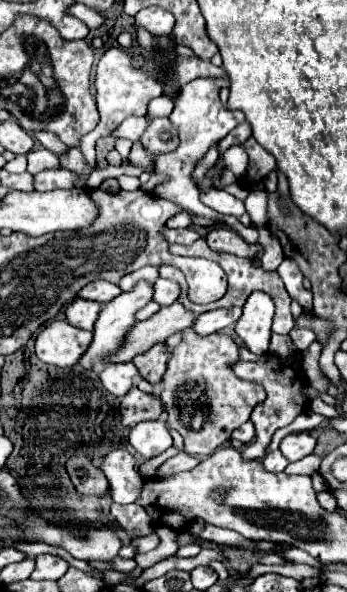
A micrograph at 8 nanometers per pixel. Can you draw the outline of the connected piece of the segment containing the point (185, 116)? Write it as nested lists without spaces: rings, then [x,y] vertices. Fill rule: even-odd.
[[[198,78],[198,80],[192,80],[188,82],[186,86],[180,88],[180,94],[176,96],[174,100],[174,112],[170,114],[170,122],[174,124],[174,128],[178,130],[178,136],[180,136],[180,144],[176,150],[168,152],[168,154],[160,154],[160,158],[152,158],[152,154],[148,154],[148,150],[144,150],[144,146],[140,146],[140,142],[134,142],[132,146],[132,152],[128,156],[128,160],[134,164],[134,166],[140,166],[140,168],[146,168],[146,166],[154,166],[152,168],[152,174],[166,174],[168,176],[168,182],[164,184],[158,184],[154,188],[154,194],[158,198],[164,198],[164,200],[170,200],[174,202],[176,206],[184,208],[184,210],[190,210],[194,212],[196,216],[200,218],[208,218],[208,220],[220,220],[220,224],[236,230],[236,232],[244,238],[244,240],[250,244],[257,242],[259,233],[255,227],[245,227],[236,216],[222,216],[218,212],[214,212],[212,208],[204,206],[200,202],[200,194],[198,194],[198,188],[192,180],[192,172],[196,168],[196,164],[206,156],[206,152],[210,150],[210,146],[214,146],[218,140],[222,140],[234,126],[242,124],[244,122],[244,114],[242,112],[230,112],[226,110],[226,106],[220,102],[218,98],[218,90],[220,90],[220,80],[214,80],[214,78]]]

